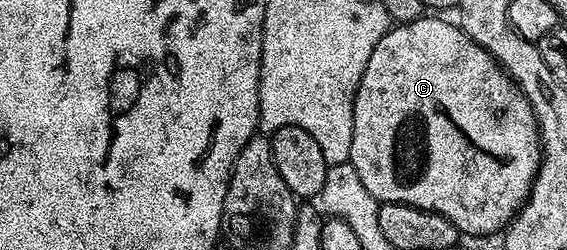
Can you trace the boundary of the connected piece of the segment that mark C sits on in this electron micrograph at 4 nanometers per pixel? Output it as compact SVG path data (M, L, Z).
M422 16L412 22L392 25L390 30L377 40L377 48L373 48L373 56L369 56L369 64L365 64L365 76L361 76L361 84L357 88L357 96L353 104L353 148L351 149L350 164L357 170L361 183L369 194L382 204L396 202L412 206L418 210L428 210L434 214L445 216L460 232L467 234L495 234L506 227L515 217L520 206L527 200L527 193L539 170L541 157L541 143L539 141L539 127L535 124L535 117L530 104L519 87L512 82L510 76L500 68L493 56L481 48L454 21L446 22L443 16Z

